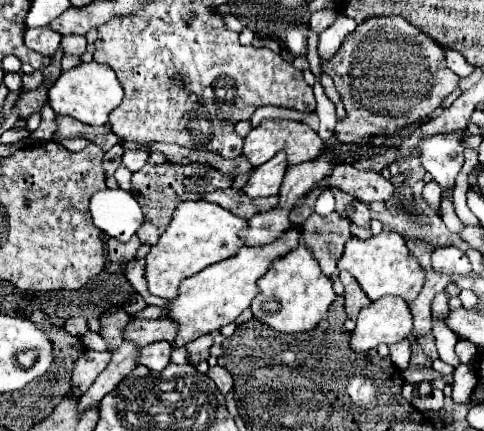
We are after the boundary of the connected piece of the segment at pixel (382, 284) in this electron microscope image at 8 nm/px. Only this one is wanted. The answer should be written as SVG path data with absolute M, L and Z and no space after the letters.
M394 230L380 232L378 236L370 236L366 240L352 236L346 242L344 254L338 262L338 270L350 272L358 280L358 284L362 286L362 290L366 292L370 300L378 300L386 294L392 294L392 296L400 296L406 302L410 302L420 294L422 284L424 284L424 272L418 260L406 248L404 238Z

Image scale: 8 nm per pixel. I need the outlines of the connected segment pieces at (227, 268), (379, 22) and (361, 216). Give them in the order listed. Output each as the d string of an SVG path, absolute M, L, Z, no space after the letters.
M290 228L290 230L284 230L278 238L274 238L274 242L270 244L242 246L232 258L216 262L210 268L204 268L204 272L184 280L184 284L180 286L180 296L176 296L176 300L172 300L172 304L166 308L168 316L180 324L174 344L184 346L204 334L216 332L228 322L234 322L250 306L252 298L256 296L258 292L256 280L270 270L274 260L286 256L298 246L300 234L302 234L300 228Z
M374 16L346 36L340 50L322 62L322 72L334 80L344 102L346 116L336 124L336 138L344 144L362 144L372 134L394 134L398 128L418 122L440 108L442 100L458 88L458 76L446 68L444 50L404 16Z
M352 200L350 204L346 204L346 214L348 218L362 226L362 228L370 228L370 220L372 220L372 214L368 210L368 206L362 202L362 200Z

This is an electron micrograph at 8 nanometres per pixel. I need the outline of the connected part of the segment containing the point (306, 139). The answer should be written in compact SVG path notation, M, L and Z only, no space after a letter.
M262 120L260 126L252 128L250 134L244 138L244 150L242 150L242 154L256 168L256 166L268 162L280 150L286 150L290 164L296 164L296 162L300 164L304 160L312 160L312 156L320 156L320 152L324 150L324 142L304 122L296 122L296 120Z

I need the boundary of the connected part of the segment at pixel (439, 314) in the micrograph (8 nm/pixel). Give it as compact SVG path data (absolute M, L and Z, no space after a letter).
M440 292L432 300L432 318L446 324L446 318L448 318L448 296L444 292Z

